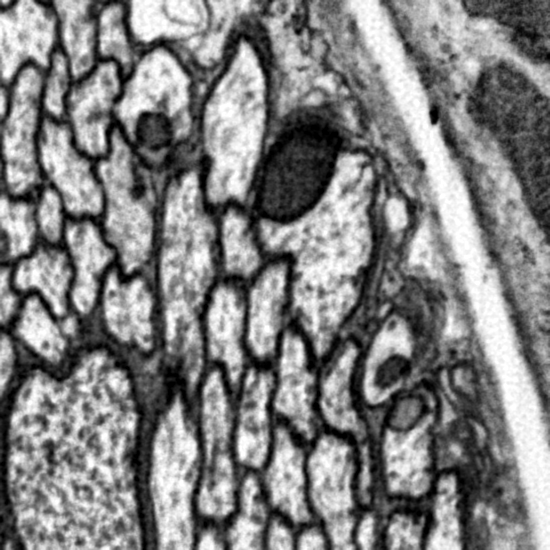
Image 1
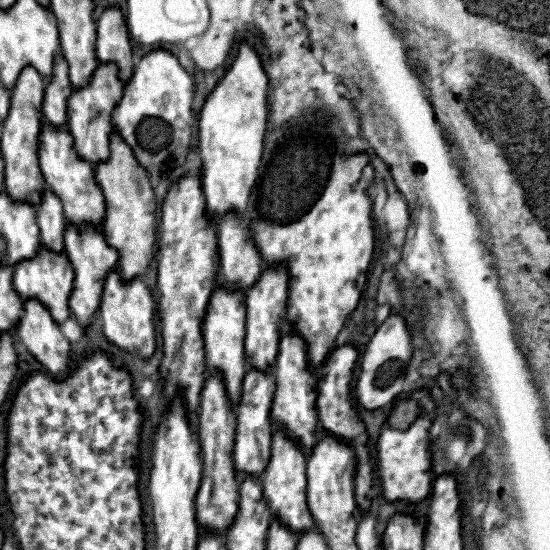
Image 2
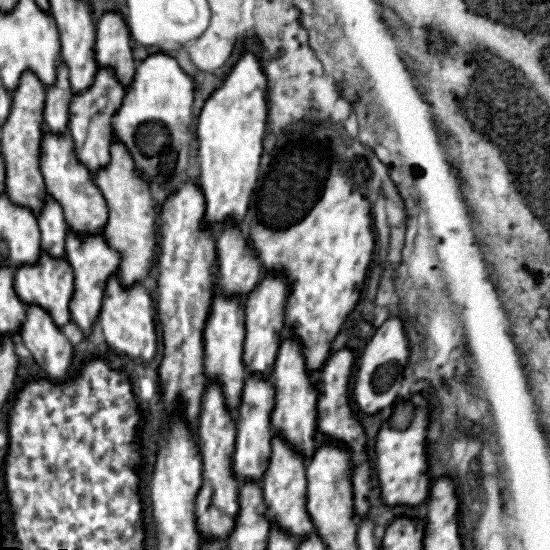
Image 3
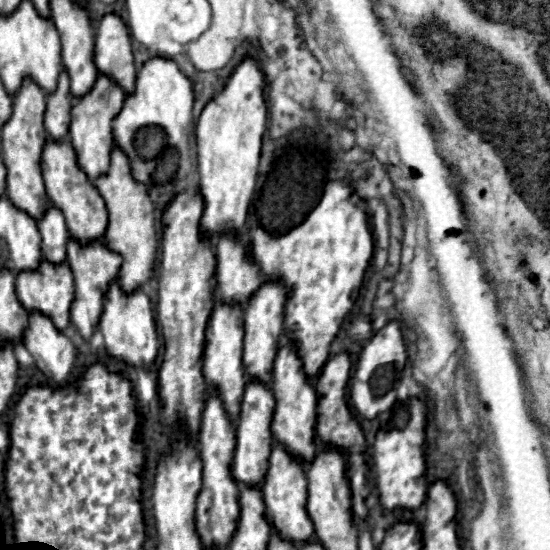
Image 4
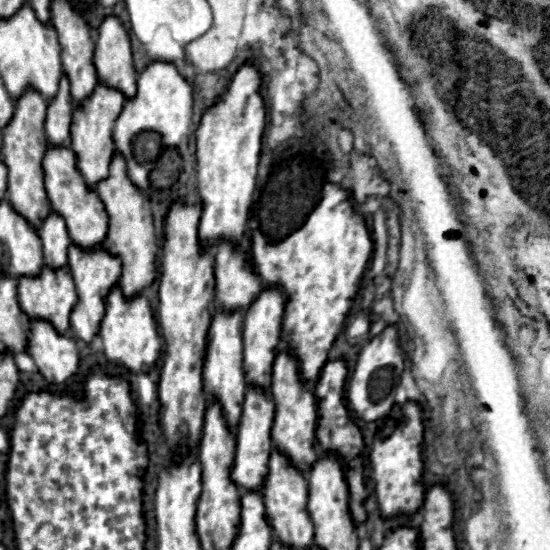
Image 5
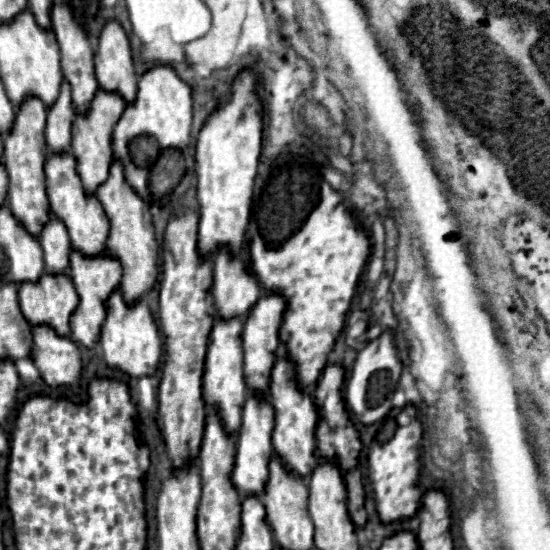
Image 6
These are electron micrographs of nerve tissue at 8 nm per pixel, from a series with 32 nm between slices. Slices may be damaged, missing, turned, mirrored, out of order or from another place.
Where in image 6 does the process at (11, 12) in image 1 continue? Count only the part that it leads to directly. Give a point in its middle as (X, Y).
(29, 62)

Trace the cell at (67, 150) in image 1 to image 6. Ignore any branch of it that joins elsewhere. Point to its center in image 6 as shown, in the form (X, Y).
(87, 224)

